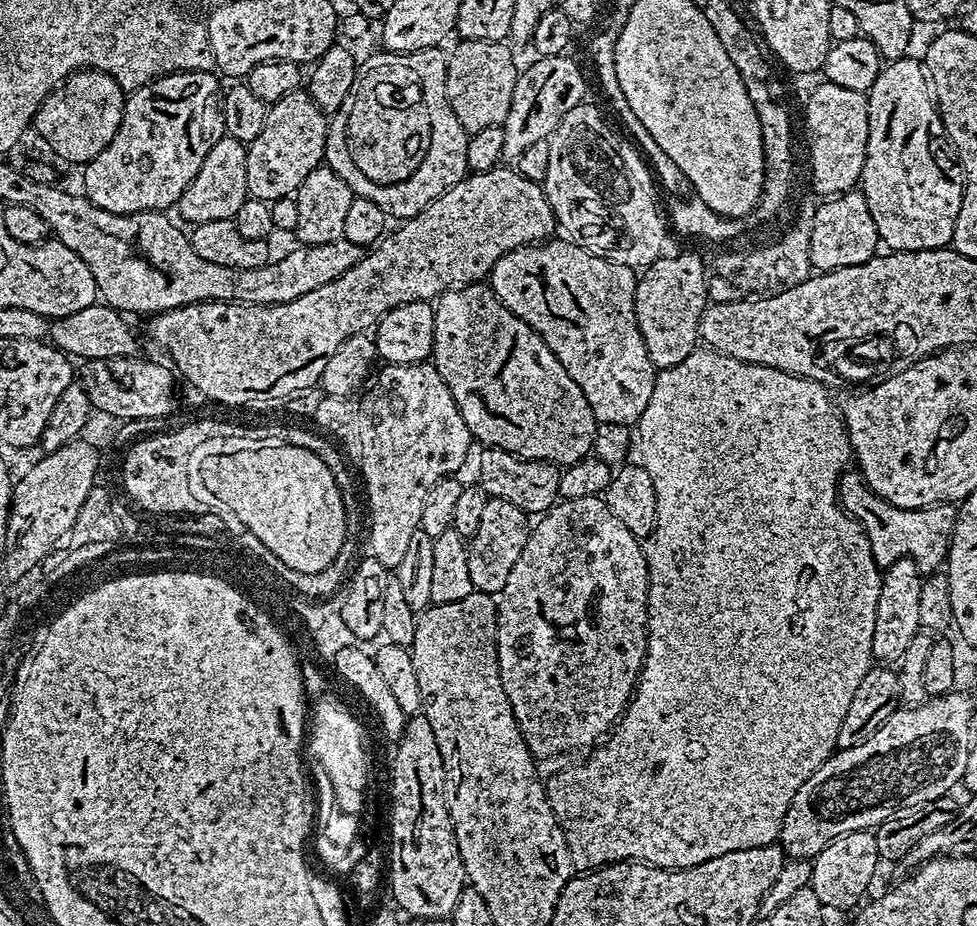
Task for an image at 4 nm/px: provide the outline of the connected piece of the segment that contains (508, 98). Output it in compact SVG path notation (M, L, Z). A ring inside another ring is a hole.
M460 40L457 45L448 56L446 90L458 122L462 122L464 131L469 134L501 127L506 114L510 114L518 75L509 45L498 40Z

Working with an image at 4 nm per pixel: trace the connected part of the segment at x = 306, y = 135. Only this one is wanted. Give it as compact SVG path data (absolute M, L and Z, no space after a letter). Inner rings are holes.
M307 91L286 94L268 110L262 134L247 145L246 186L254 200L274 201L290 196L302 186L306 174L321 167L328 137L329 117L309 98Z

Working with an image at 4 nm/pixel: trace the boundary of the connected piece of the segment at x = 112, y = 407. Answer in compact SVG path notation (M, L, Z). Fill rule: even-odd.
M123 356L109 360L90 360L83 365L82 385L93 409L114 414L125 422L156 420L159 416L171 414L172 407L176 404L176 384L172 381L173 369L140 359Z

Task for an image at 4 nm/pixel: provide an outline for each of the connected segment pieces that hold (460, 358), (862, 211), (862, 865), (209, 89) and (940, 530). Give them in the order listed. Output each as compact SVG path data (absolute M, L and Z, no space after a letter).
M487 283L466 284L459 288L450 288L435 301L434 307L436 309L434 314L434 342L432 343L430 363L438 370L438 374L442 374L442 382L446 382L458 410L466 422L466 426L481 445L504 448L524 460L546 460L549 464L557 466L573 464L592 452L592 443L594 442L598 421L596 415L590 410L590 402L586 402L586 394L582 394L578 382L574 382L574 378L570 378L570 374L562 366L562 362L558 362L558 358L550 350L550 346L546 346L544 339L529 324L522 322L522 318L515 316L493 294L491 287Z
M853 190L840 196L825 199L814 214L810 238L810 258L817 273L833 272L842 266L858 266L877 255L882 241L874 226L870 206L863 191Z
M875 831L851 832L830 842L826 850L815 856L810 887L814 890L814 894L818 894L825 909L852 907L855 909L869 895L868 887L876 876L876 867L879 864L882 864L882 857L878 850Z
M170 72L135 89L125 99L118 134L114 134L110 146L106 146L102 154L83 165L82 192L90 203L123 216L135 212L164 212L171 204L172 207L179 205L182 194L190 182L194 182L198 170L202 170L202 162L206 162L210 146L225 135L220 109L222 87L214 77L212 72Z
M848 470L840 477L840 504L864 527L872 553L881 569L899 559L913 559L921 573L931 574L948 558L948 545L956 525L957 509L950 504L933 504L930 508L899 508L874 494L859 471Z

